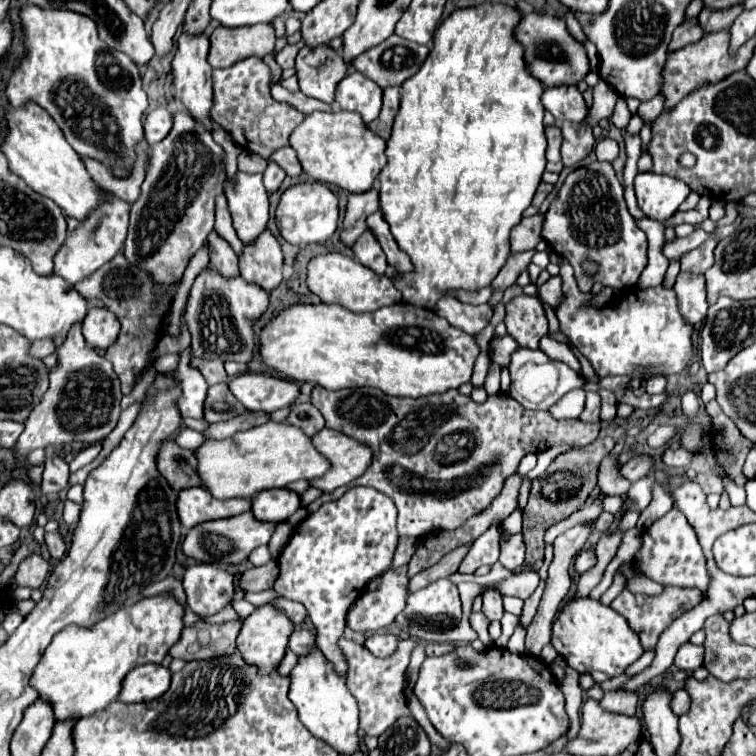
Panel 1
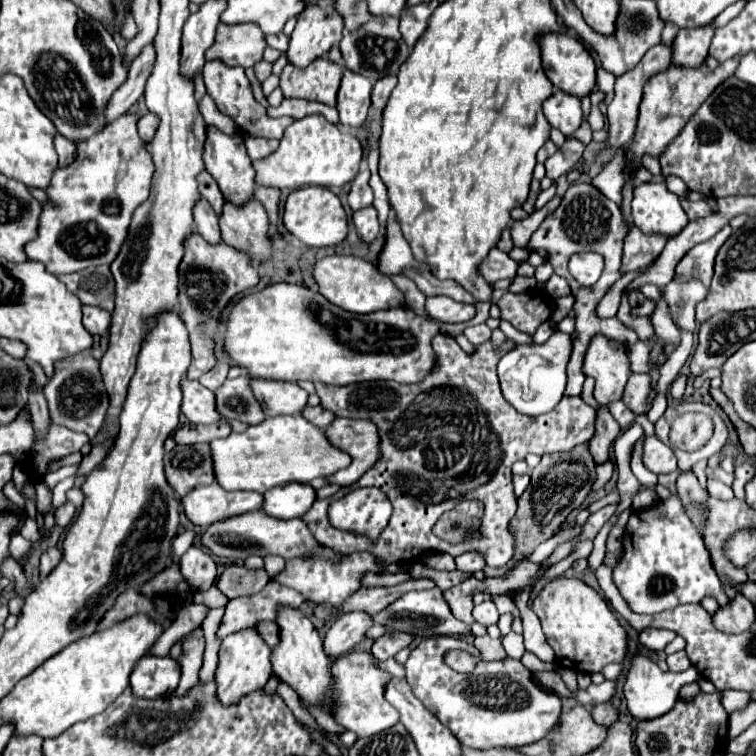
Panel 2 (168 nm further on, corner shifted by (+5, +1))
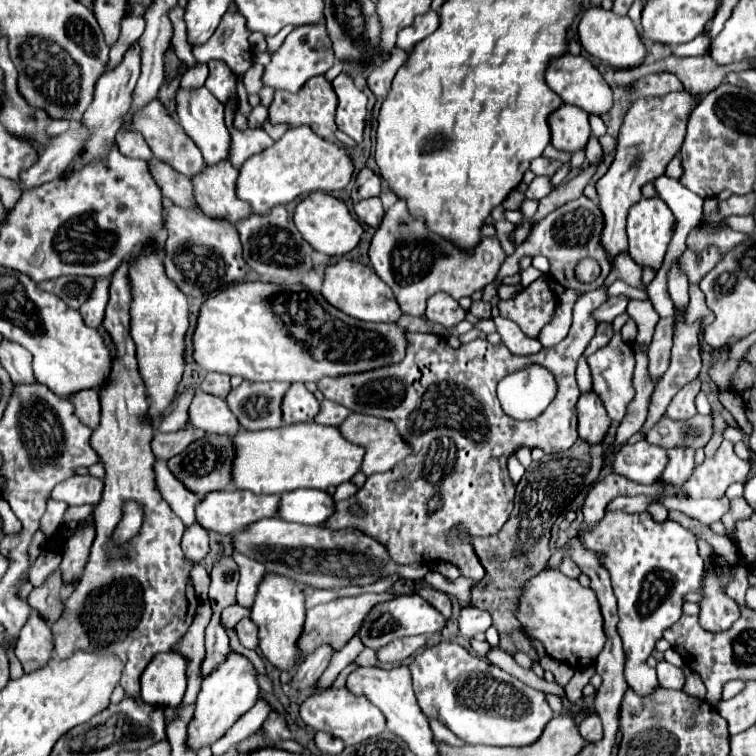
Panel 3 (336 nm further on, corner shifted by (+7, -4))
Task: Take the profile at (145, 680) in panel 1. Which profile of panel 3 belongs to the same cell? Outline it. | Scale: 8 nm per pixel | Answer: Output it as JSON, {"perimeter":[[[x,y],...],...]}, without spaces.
{"perimeter":[[[176,652],[156,654],[140,678],[140,698],[152,706],[178,706],[186,692],[188,660]]]}

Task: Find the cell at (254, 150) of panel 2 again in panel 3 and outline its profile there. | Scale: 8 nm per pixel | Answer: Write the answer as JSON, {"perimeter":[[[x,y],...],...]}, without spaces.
{"perimeter":[[[230,100],[224,109],[224,119],[231,136],[230,154],[228,154],[228,158],[230,158],[230,164],[234,168],[240,168],[250,156],[254,156],[254,154],[270,148],[274,144],[274,140],[262,128],[244,130],[244,132],[236,130],[233,126],[234,108],[235,102],[234,100]]]}

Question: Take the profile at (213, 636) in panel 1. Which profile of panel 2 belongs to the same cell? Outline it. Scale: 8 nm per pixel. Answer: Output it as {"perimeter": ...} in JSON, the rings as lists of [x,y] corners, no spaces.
{"perimeter":[[[268,581],[268,585],[256,595],[230,599],[230,603],[226,605],[222,623],[216,631],[216,637],[224,639],[230,633],[256,625],[258,621],[276,621],[280,607],[296,609],[302,603],[304,603],[304,597],[298,591],[288,589],[278,581]]]}

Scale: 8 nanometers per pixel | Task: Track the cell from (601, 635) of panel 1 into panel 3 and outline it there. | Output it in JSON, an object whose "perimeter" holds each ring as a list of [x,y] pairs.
{"perimeter":[[[544,568],[524,584],[516,618],[530,638],[542,642],[548,656],[566,662],[572,668],[594,664],[606,642],[596,594],[590,588],[580,586],[578,580],[560,574],[558,568]]]}

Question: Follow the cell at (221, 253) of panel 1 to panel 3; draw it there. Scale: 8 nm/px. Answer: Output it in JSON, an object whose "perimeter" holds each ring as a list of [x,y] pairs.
{"perimeter":[[[148,162],[150,174],[156,180],[156,184],[162,190],[162,196],[176,202],[178,206],[192,206],[194,196],[192,196],[192,182],[184,174],[176,172],[170,164],[166,162]]]}

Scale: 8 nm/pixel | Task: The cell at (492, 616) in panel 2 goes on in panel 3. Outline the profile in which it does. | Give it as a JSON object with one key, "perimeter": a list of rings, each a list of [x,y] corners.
{"perimeter":[[[462,608],[458,616],[458,628],[464,638],[472,638],[478,632],[486,632],[492,626],[492,618],[488,612],[480,608]]]}

